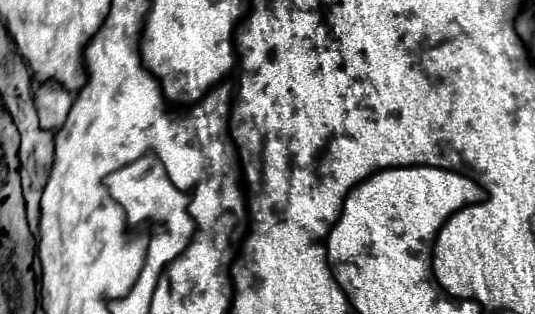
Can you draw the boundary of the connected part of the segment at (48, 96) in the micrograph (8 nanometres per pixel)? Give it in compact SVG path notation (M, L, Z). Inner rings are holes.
M47 80L41 82L39 88L33 92L33 102L41 120L41 128L57 132L67 118L73 96L59 82Z

